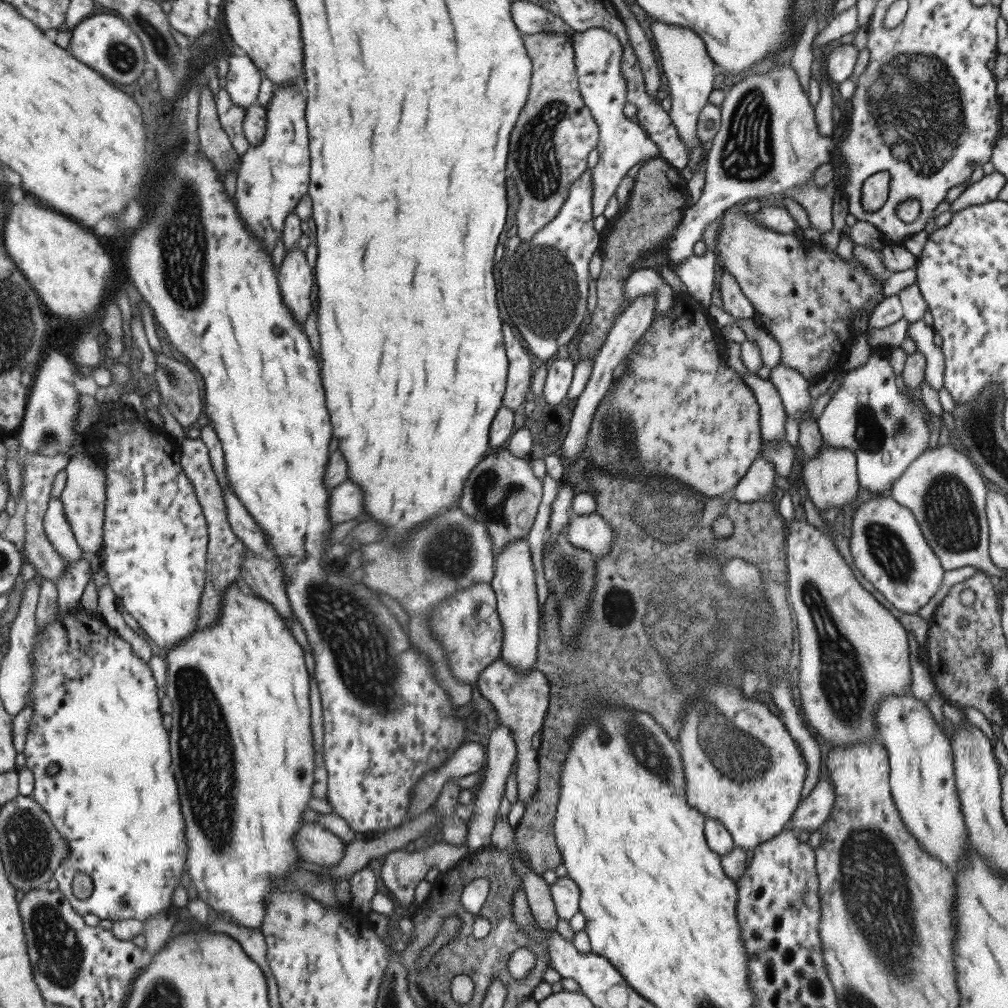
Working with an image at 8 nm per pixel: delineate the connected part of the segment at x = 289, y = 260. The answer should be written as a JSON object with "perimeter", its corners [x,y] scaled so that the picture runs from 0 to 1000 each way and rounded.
{"perimeter":[[[297,246],[283,250],[274,277],[281,304],[290,310],[301,326],[305,311],[313,310],[312,275],[311,268],[304,262],[303,252]]]}

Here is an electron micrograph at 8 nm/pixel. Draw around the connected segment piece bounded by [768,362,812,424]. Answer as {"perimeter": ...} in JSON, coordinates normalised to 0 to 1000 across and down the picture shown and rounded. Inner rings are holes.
{"perimeter":[[[772,359],[765,365],[762,378],[767,380],[773,390],[779,411],[791,421],[797,414],[805,414],[806,399],[801,391],[801,379],[795,375],[795,371]]]}

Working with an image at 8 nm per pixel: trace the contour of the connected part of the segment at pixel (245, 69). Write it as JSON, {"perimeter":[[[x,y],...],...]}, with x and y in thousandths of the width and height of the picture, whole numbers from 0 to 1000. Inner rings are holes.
{"perimeter":[[[240,53],[226,56],[225,63],[221,90],[228,95],[231,103],[243,109],[249,102],[254,101],[258,71],[250,60]]]}

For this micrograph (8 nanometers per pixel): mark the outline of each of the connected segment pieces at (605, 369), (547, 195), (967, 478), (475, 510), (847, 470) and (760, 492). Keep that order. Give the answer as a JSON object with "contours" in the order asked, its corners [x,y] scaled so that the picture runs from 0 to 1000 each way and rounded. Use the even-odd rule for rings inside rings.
{"contours":[[[[632,294],[628,300],[624,302],[618,312],[613,313],[609,320],[605,323],[602,333],[600,333],[593,350],[589,353],[586,370],[583,379],[580,380],[576,391],[570,396],[565,415],[564,423],[563,424],[562,434],[558,440],[558,451],[564,454],[566,458],[570,458],[572,450],[579,443],[580,434],[584,427],[585,415],[588,413],[594,398],[599,394],[605,381],[608,379],[608,366],[617,359],[619,353],[624,351],[627,343],[632,339],[632,336],[643,326],[647,318],[646,311],[650,307],[650,294]]],[[[564,34],[519,35],[526,58],[527,77],[520,104],[505,135],[501,173],[509,178],[515,194],[512,234],[525,240],[556,208],[563,187],[582,168],[582,152],[591,146],[593,127],[576,97]]],[[[944,438],[934,442],[929,441],[927,444],[918,443],[898,463],[892,474],[885,478],[881,492],[904,508],[920,542],[932,555],[936,565],[965,562],[968,563],[969,568],[987,569],[987,571],[993,569],[991,563],[980,553],[980,518],[976,504],[978,489],[976,477],[975,472],[955,445]]],[[[503,443],[478,454],[460,476],[453,503],[476,518],[486,532],[487,548],[493,552],[508,536],[522,532],[537,498],[537,477],[523,461],[523,454],[512,453]]],[[[814,441],[813,446],[797,460],[795,476],[801,487],[800,492],[813,508],[817,509],[822,504],[828,504],[834,510],[835,504],[844,500],[852,486],[849,471],[849,452],[842,445],[827,445]]],[[[752,452],[726,484],[724,491],[733,499],[750,501],[751,498],[766,493],[770,485],[767,481],[770,472],[767,461],[756,452]]]]}

